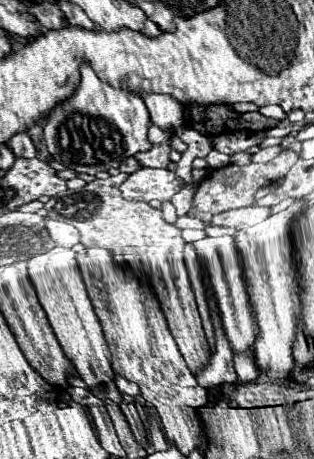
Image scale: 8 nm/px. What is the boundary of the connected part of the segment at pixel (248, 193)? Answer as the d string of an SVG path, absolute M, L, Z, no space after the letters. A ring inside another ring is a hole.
M285 149L281 155L277 155L273 161L269 163L249 163L249 165L225 165L221 169L213 169L199 185L193 197L193 207L189 209L189 217L197 217L201 219L205 225L211 223L213 215L229 211L229 209L239 209L239 207L247 207L255 203L255 191L259 187L265 187L277 179L281 179L283 175L287 175L287 171L291 169L291 165L297 161L297 153L291 149Z

